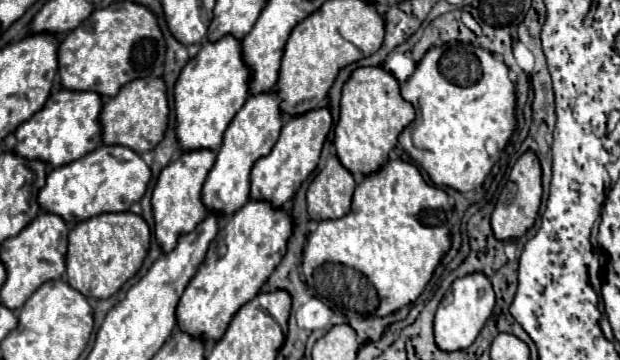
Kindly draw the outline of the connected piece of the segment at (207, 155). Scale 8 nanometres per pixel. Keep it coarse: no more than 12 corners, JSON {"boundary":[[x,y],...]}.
{"boundary":[[215,153],[179,155],[151,207],[163,253],[207,217],[201,187]]}

